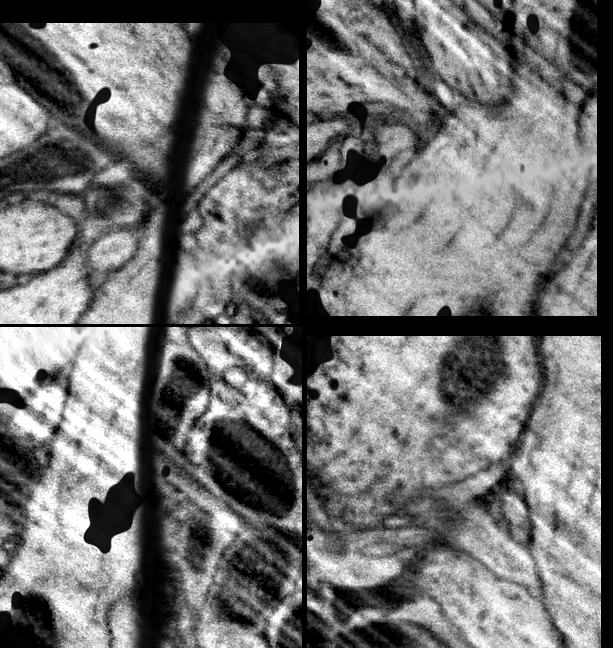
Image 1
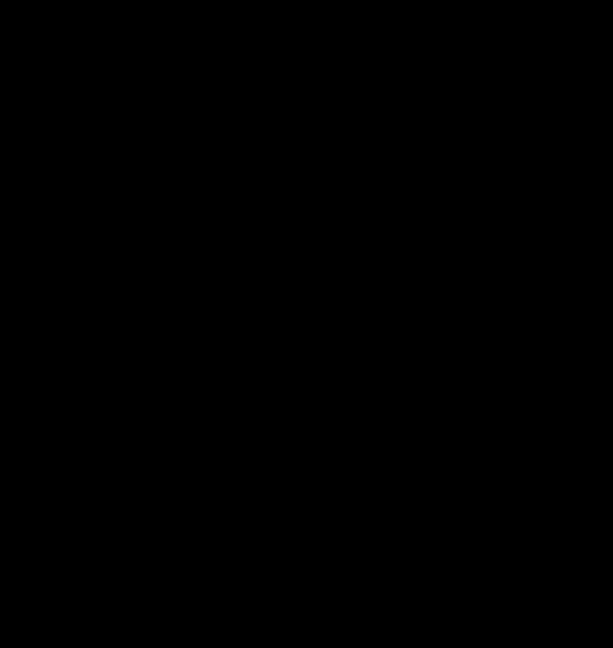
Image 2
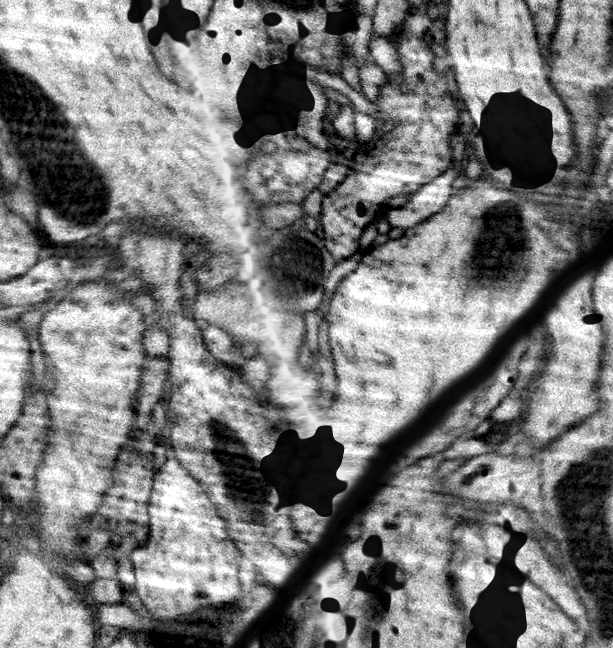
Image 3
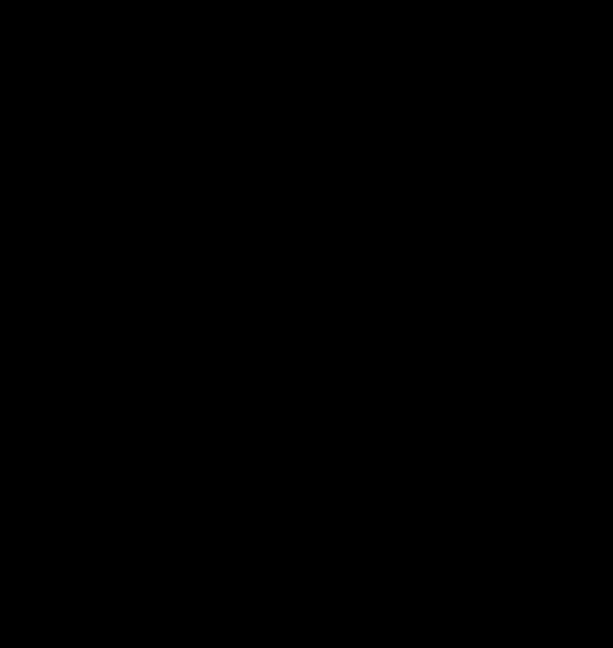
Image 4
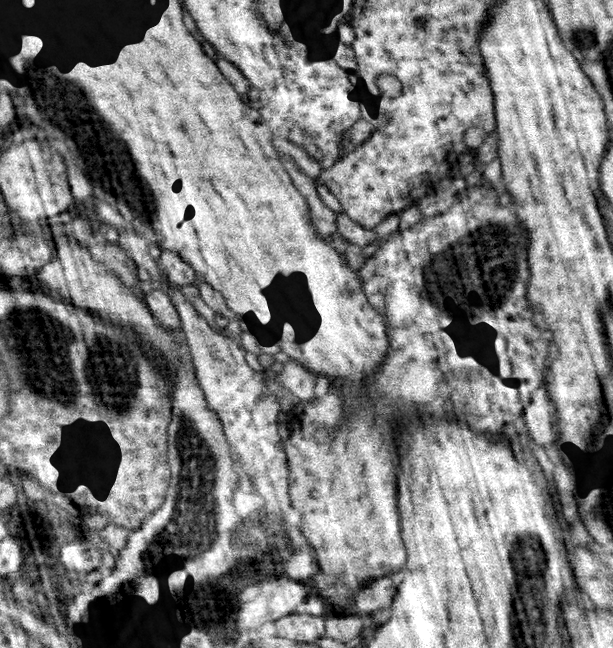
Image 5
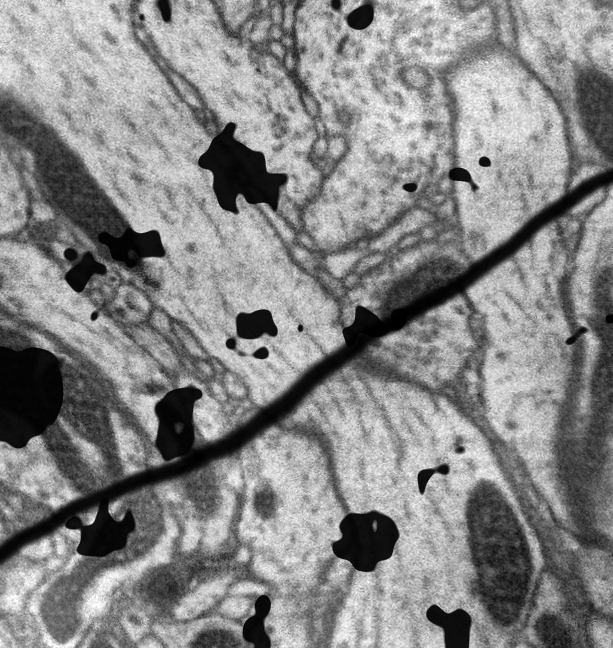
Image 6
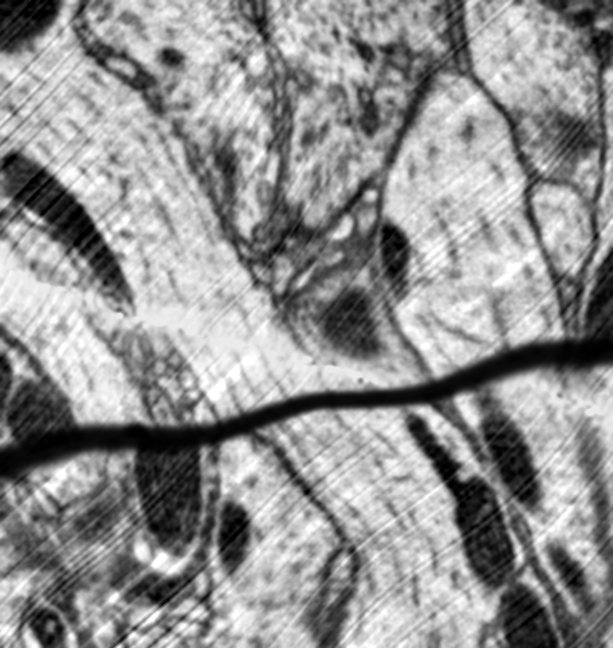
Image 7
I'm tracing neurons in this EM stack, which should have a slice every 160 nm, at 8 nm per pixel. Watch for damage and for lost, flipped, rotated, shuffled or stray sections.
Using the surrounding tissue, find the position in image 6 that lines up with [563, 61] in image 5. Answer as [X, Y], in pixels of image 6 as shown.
[519, 73]

